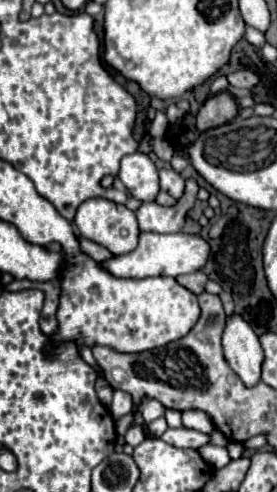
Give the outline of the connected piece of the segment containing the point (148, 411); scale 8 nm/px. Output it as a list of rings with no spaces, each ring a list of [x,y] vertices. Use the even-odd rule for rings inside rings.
[[[144,397],[144,399],[136,405],[136,409],[140,411],[140,415],[142,415],[142,419],[144,419],[146,423],[162,417],[164,411],[166,411],[166,407],[164,407],[160,401],[154,401],[154,399],[150,399],[150,397]]]

